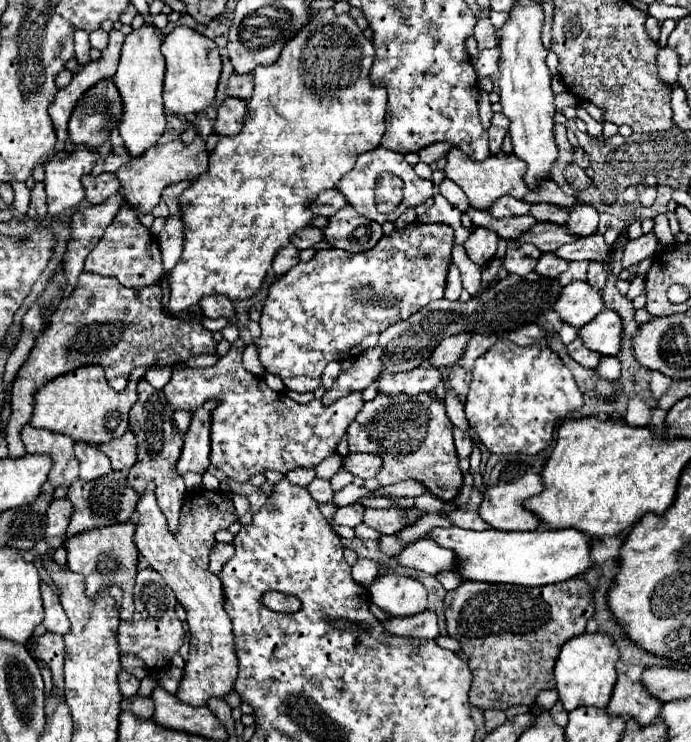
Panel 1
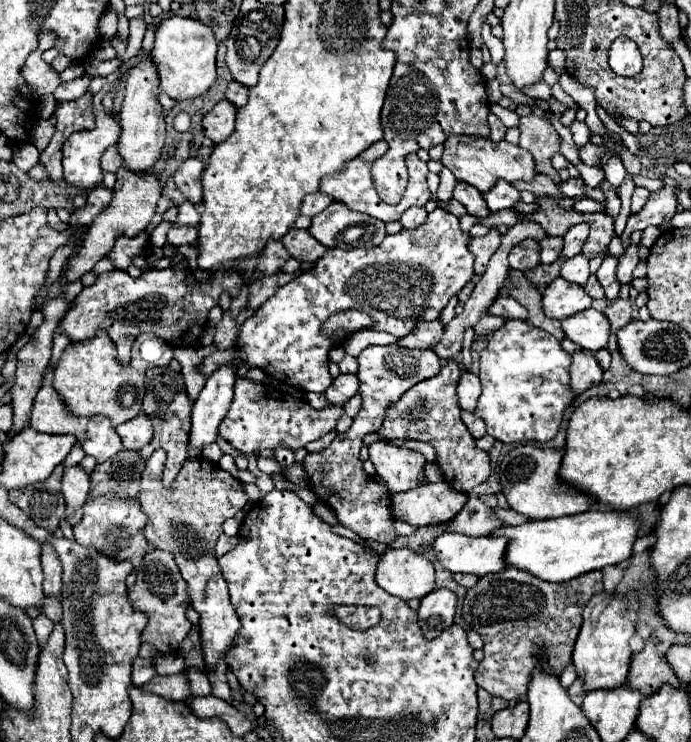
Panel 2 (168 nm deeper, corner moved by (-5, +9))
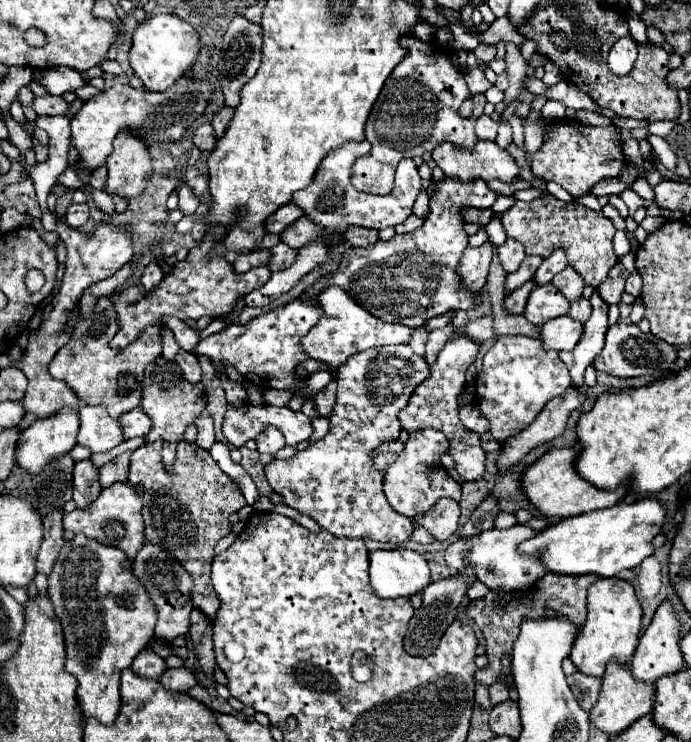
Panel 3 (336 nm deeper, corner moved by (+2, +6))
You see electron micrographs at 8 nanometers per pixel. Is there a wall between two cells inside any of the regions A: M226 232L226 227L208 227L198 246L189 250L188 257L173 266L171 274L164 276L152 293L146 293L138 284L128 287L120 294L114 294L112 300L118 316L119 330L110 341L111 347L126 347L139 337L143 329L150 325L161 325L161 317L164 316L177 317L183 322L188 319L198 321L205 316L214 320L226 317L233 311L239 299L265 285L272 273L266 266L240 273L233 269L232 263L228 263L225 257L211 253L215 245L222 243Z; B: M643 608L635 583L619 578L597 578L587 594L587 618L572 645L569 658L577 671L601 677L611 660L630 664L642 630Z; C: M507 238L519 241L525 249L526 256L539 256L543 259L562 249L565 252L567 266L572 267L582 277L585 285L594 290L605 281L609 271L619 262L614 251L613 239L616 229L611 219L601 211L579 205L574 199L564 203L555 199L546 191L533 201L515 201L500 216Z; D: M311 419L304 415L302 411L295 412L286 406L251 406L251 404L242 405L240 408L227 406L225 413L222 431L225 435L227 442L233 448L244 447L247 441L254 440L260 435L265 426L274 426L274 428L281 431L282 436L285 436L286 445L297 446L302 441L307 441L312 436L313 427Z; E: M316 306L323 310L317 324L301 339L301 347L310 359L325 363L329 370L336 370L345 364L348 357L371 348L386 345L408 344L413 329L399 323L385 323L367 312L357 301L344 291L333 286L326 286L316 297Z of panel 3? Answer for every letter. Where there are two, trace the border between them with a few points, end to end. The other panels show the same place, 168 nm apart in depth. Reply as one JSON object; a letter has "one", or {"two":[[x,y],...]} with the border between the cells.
{"A":"one","B":"one","C":"one","D":"one","E":"one"}

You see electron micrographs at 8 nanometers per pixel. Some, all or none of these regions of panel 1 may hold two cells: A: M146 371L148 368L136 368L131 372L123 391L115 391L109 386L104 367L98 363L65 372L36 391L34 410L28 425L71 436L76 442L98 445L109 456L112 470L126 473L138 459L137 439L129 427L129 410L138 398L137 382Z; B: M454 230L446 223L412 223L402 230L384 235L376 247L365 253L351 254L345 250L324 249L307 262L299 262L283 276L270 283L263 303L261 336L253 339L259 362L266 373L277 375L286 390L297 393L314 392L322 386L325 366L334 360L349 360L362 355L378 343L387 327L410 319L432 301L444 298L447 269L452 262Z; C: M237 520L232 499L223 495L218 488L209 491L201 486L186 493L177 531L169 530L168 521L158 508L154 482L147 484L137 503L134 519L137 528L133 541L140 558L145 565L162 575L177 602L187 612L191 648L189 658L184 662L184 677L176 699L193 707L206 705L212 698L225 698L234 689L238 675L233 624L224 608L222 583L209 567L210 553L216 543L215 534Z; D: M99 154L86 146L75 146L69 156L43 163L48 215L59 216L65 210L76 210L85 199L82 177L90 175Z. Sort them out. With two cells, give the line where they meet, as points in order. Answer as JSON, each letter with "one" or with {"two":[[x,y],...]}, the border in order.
{"A":{"two":[[129,430],[116,438],[101,442],[98,445]]},"B":"one","C":"one","D":"one"}

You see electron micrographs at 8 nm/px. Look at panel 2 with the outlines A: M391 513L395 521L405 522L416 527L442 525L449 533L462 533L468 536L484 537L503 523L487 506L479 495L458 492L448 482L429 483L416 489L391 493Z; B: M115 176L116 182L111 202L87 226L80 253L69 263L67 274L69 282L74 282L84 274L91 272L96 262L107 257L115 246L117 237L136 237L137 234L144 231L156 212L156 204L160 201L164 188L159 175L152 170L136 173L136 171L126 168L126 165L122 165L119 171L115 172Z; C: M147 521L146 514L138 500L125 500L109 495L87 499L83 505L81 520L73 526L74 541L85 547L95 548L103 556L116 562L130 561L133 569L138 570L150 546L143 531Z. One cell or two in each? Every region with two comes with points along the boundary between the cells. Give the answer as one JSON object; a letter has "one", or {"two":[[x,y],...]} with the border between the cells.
{"A":{"two":[[468,494],[459,511],[450,520],[441,524]]},"B":"one","C":"one"}

